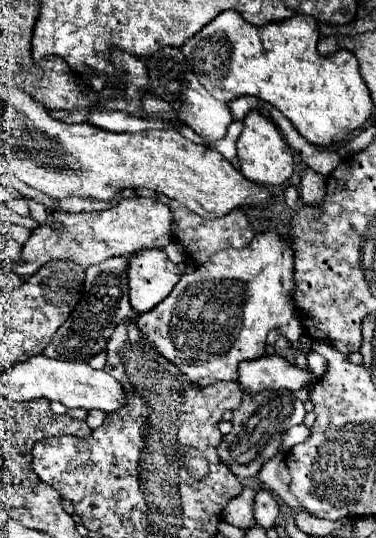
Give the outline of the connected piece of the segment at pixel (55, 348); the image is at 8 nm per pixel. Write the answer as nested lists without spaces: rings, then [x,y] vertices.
[[[116,256],[108,258],[96,266],[86,270],[84,292],[68,320],[62,328],[52,336],[52,342],[44,348],[44,356],[52,356],[56,360],[88,360],[90,356],[102,352],[106,348],[108,338],[120,322],[136,322],[138,314],[134,312],[128,300],[128,258]]]

